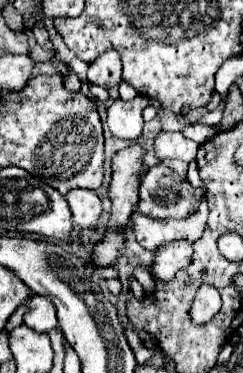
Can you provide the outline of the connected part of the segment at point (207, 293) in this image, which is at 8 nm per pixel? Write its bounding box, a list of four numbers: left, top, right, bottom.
[190,285,220,325]

